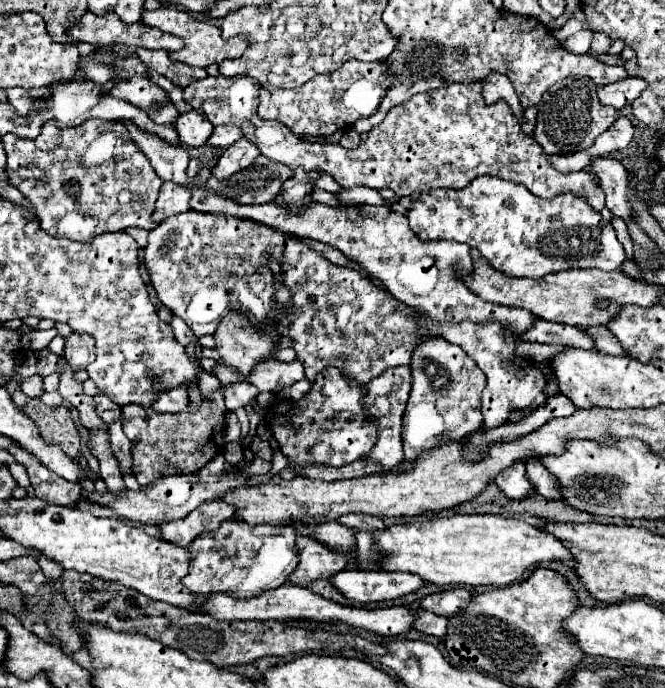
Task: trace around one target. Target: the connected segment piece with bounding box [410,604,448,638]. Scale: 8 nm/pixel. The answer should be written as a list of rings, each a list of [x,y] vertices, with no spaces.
[[[410,604],[412,610],[416,610],[416,620],[414,620],[414,628],[424,632],[424,634],[432,634],[436,638],[444,638],[446,634],[446,628],[448,628],[448,620],[444,616],[438,616],[438,614],[432,614],[432,612],[426,612],[422,608],[416,608],[414,604]]]

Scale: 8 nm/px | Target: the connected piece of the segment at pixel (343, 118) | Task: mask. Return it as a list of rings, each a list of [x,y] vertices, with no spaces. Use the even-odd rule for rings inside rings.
[[[348,60],[334,74],[318,74],[300,90],[260,90],[258,116],[262,120],[278,120],[296,136],[330,136],[336,130],[352,126],[360,118],[368,118],[380,106],[392,78],[386,78],[386,64]]]

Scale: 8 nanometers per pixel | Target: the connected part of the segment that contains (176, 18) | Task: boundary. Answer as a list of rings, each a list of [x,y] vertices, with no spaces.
[[[176,8],[144,10],[140,22],[144,22],[146,26],[152,26],[152,28],[158,28],[162,32],[168,32],[168,34],[174,34],[174,36],[182,38],[184,40],[184,48],[178,50],[178,52],[170,52],[170,58],[172,60],[180,60],[180,62],[190,64],[190,66],[198,66],[198,68],[206,68],[210,64],[220,64],[226,58],[238,58],[248,46],[248,40],[244,40],[242,36],[236,36],[236,38],[230,38],[230,40],[222,40],[218,26],[214,26],[214,24],[210,24],[206,20],[194,20],[190,14],[186,14],[182,10],[176,10]]]

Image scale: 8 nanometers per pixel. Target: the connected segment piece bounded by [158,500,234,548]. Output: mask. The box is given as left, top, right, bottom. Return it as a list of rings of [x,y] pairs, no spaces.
[[[208,500],[200,504],[194,512],[190,512],[184,520],[174,520],[168,524],[158,526],[160,534],[168,538],[170,544],[188,548],[200,534],[216,530],[220,522],[232,518],[234,506],[222,502],[222,500]]]

